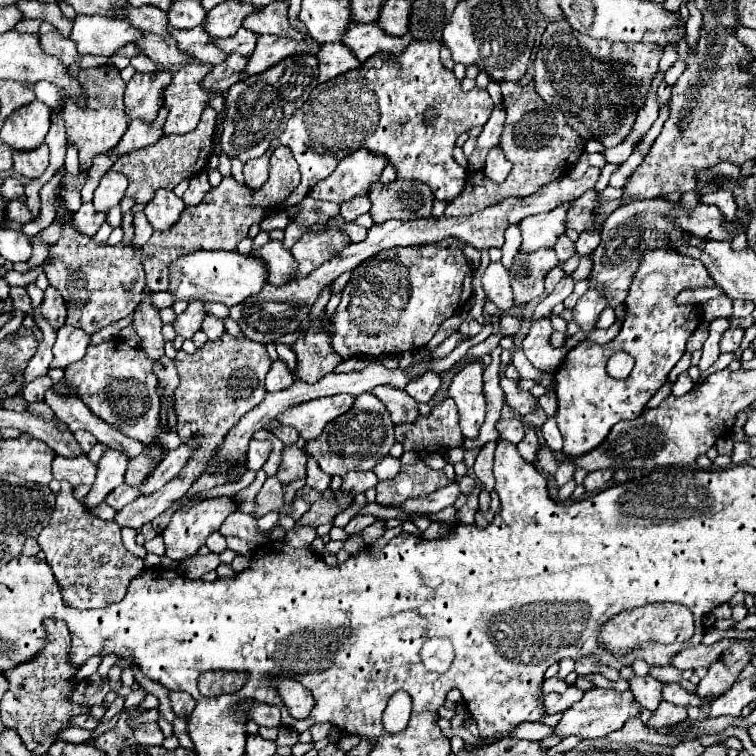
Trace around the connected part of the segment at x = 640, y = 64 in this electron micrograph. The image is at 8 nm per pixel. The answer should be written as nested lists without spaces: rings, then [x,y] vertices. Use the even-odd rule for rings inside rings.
[[[568,21],[550,23],[542,35],[542,45],[534,59],[536,93],[566,115],[568,125],[576,129],[582,139],[600,139],[604,147],[614,147],[622,139],[626,139],[634,125],[636,111],[646,103],[646,93],[650,89],[654,73],[658,71],[658,61],[662,59],[662,53],[664,51],[660,49],[660,45],[610,43],[604,39],[592,39],[572,29]]]

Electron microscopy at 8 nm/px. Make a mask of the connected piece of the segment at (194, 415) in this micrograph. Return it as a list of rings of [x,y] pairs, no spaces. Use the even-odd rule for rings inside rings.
[[[224,333],[216,341],[206,341],[194,355],[178,353],[176,369],[180,375],[180,387],[174,395],[178,413],[176,433],[182,443],[186,443],[190,435],[200,435],[200,449],[184,465],[178,477],[186,477],[188,483],[194,483],[204,473],[208,459],[220,447],[222,437],[232,429],[232,425],[236,425],[236,421],[240,421],[250,409],[260,405],[266,395],[264,377],[270,365],[272,359],[262,343],[248,337],[232,337],[230,333]]]

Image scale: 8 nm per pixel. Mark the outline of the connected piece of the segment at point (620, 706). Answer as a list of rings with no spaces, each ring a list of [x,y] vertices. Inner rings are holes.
[[[590,689],[584,693],[582,701],[572,705],[562,713],[562,719],[554,725],[554,735],[570,737],[578,735],[582,739],[598,739],[606,737],[608,733],[620,729],[628,719],[640,717],[640,703],[634,699],[630,691],[614,691],[614,689]]]

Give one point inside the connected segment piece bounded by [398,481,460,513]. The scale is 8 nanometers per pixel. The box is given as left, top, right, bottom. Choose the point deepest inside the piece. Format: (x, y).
(445, 497)

